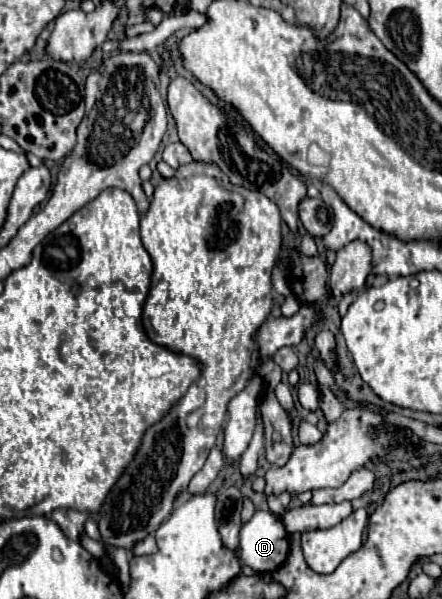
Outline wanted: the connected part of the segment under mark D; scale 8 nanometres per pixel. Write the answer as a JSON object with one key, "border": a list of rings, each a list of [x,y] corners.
{"border":[[[254,512],[240,530],[240,558],[256,574],[274,572],[288,556],[290,540],[280,516]]]}

